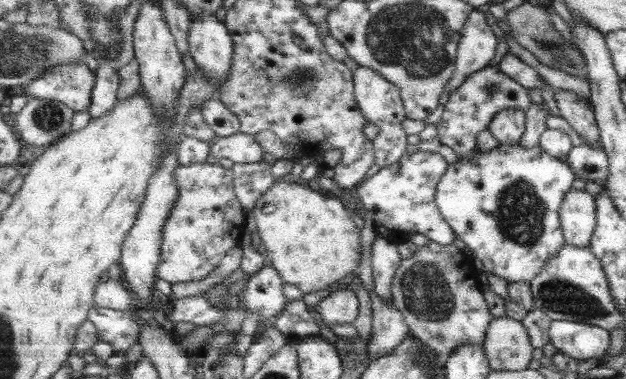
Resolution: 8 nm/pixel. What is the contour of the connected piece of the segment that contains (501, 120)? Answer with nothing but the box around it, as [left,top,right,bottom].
[488,109,526,145]

